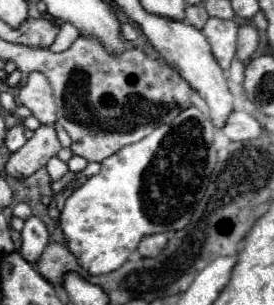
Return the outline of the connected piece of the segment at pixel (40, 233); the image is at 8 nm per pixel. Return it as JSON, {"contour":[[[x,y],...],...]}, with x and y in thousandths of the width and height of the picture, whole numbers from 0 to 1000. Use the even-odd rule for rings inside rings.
{"contour":[[[106,711],[77,757],[77,784],[84,784],[84,803],[77,803],[69,830],[106,862],[128,862],[142,849],[150,823],[164,816],[164,803],[179,797],[179,757],[142,711]]]}

